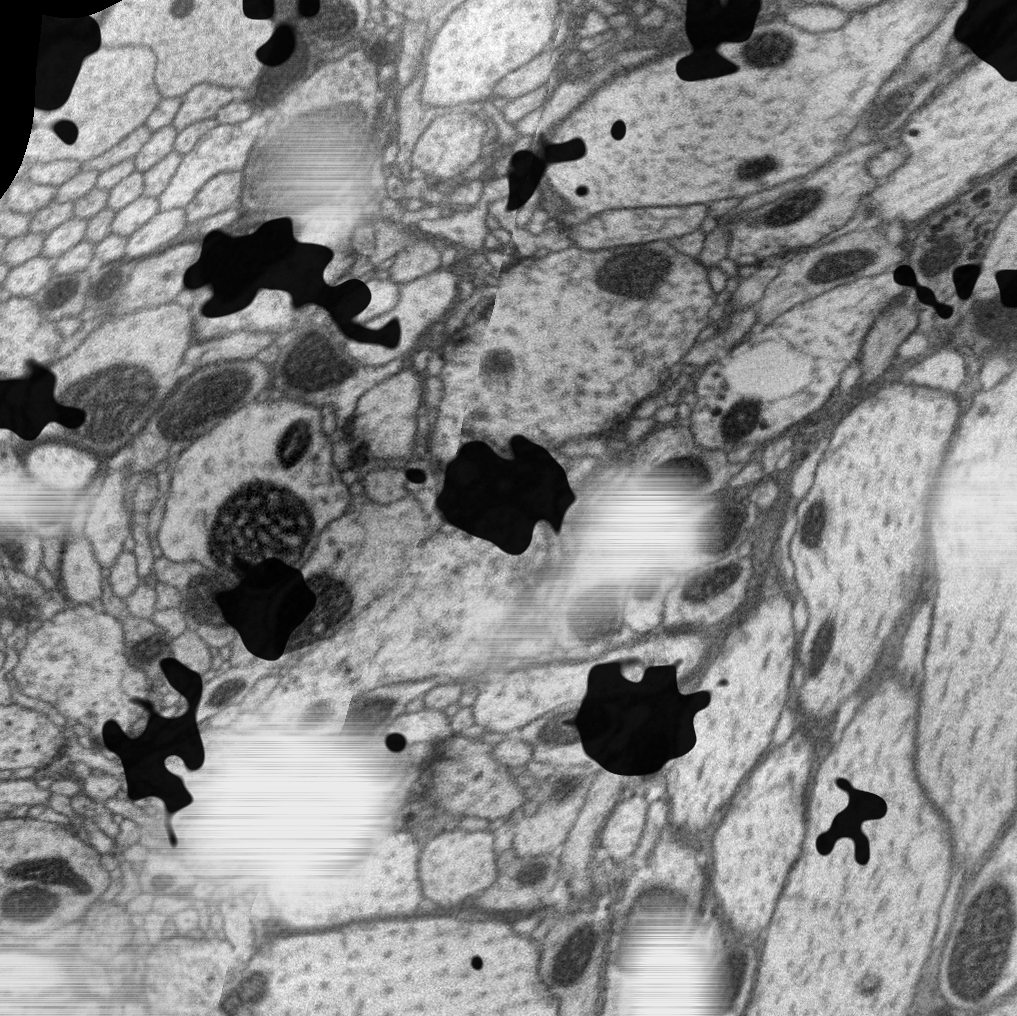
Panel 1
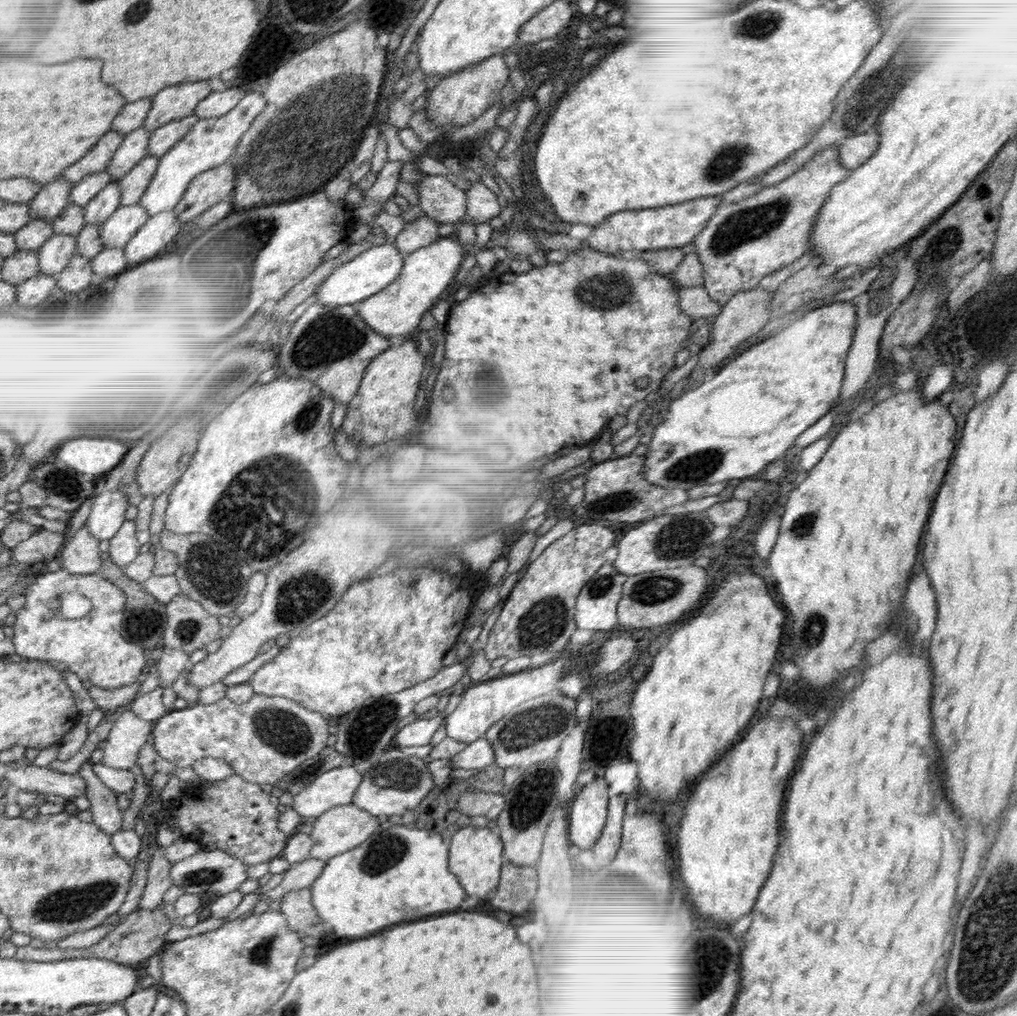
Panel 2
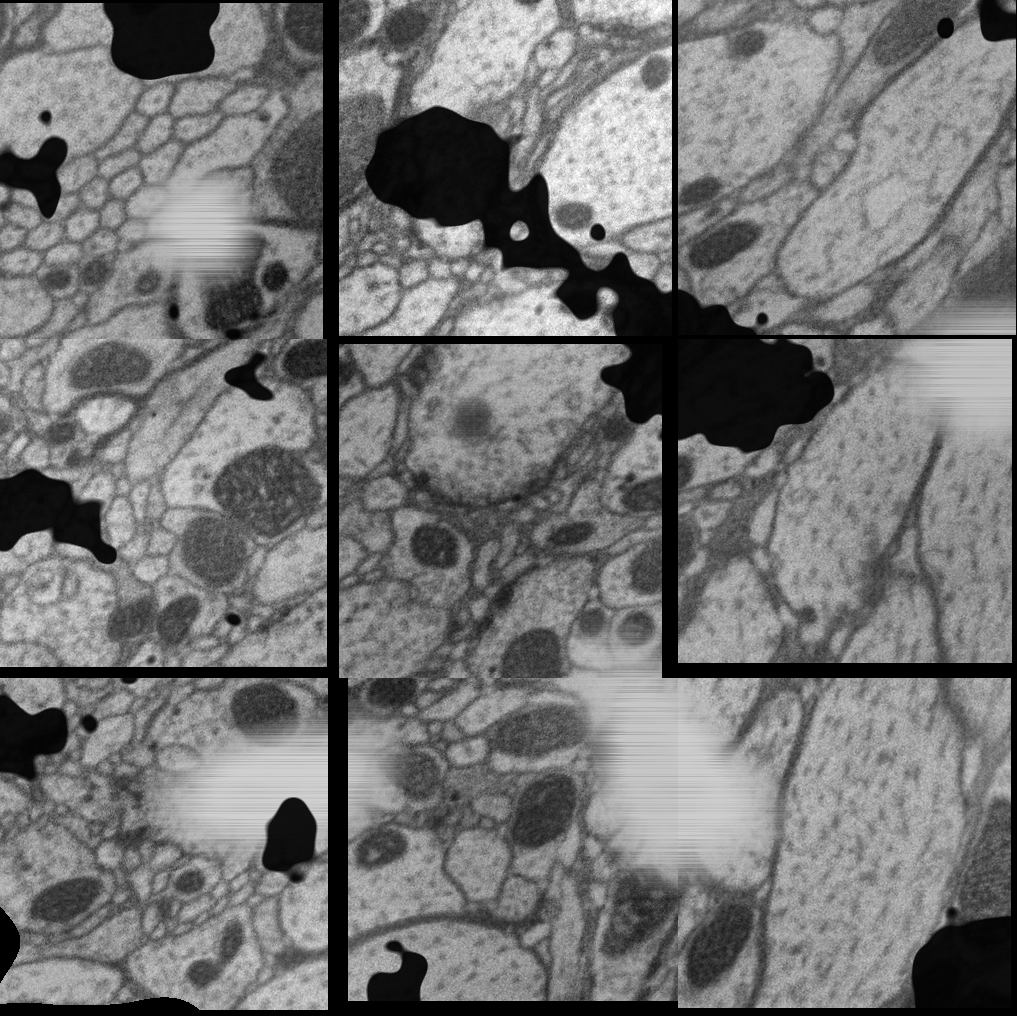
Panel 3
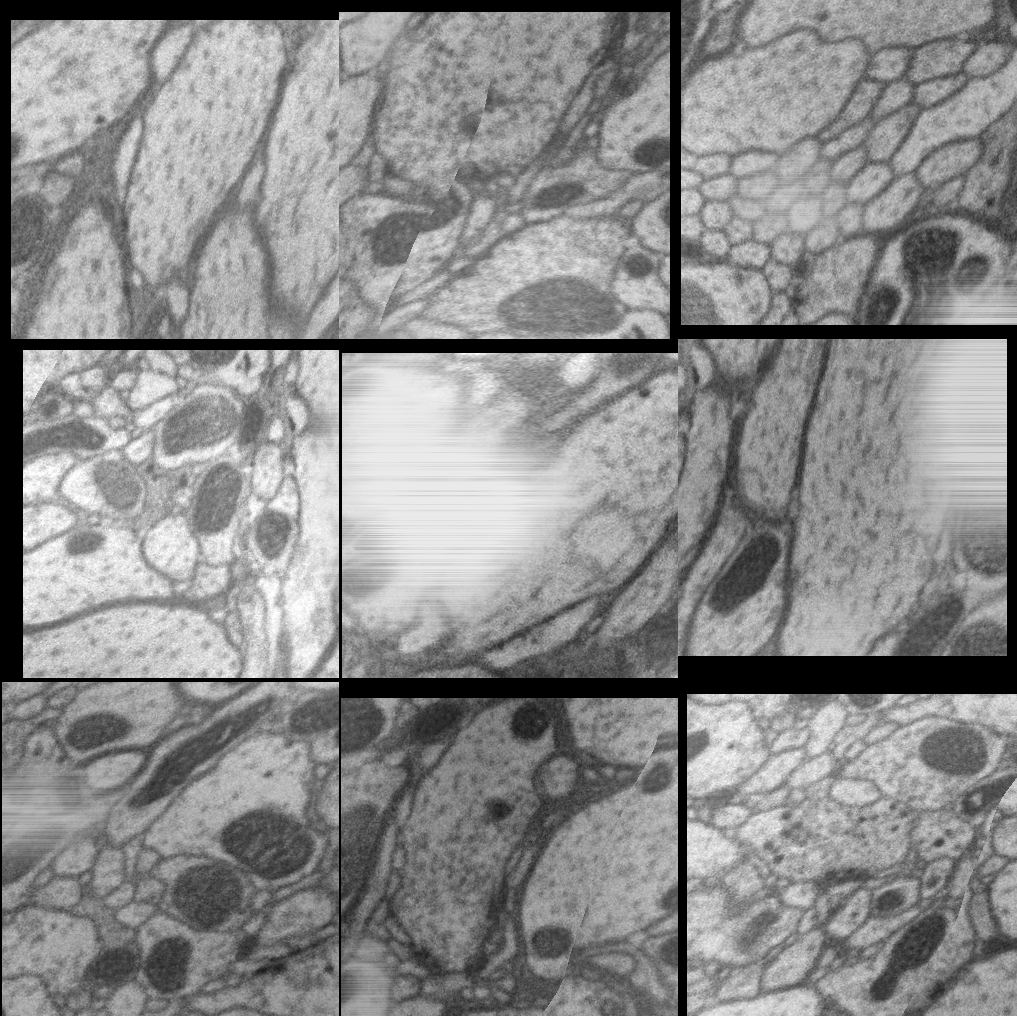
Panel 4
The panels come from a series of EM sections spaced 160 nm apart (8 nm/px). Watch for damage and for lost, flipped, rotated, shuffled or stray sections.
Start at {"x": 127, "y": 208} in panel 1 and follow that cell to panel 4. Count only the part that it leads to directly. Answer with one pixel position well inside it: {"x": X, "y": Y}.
{"x": 870, "y": 181}

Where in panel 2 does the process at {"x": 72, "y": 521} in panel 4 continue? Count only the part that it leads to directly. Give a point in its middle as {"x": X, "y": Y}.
{"x": 344, "y": 827}

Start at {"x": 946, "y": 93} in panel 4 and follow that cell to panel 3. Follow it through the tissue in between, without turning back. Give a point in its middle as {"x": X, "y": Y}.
{"x": 193, "y": 128}

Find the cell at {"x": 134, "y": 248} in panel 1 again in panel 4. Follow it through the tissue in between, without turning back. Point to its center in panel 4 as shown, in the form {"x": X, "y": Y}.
{"x": 901, "y": 197}

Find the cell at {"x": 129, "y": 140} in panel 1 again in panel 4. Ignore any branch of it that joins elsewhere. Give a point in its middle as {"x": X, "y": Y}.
{"x": 859, "y": 107}

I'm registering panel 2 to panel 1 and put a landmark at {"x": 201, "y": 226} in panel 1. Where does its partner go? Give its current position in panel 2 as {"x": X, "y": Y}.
{"x": 189, "y": 225}

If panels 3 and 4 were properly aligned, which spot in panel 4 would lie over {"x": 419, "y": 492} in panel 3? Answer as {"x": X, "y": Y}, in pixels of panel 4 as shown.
{"x": 400, "y": 174}

